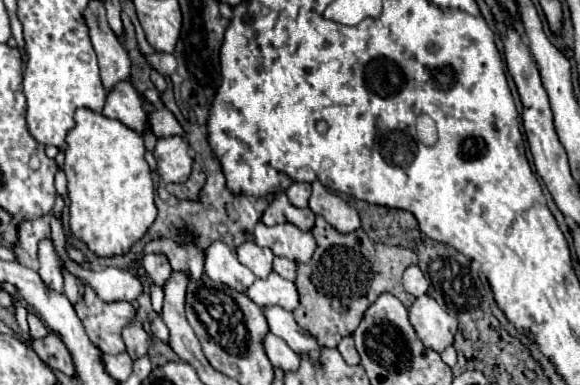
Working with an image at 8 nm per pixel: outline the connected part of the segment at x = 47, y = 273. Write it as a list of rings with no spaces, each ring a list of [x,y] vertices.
[[[43,240],[39,244],[39,276],[51,290],[63,294],[63,276],[61,276],[61,262],[53,250],[51,240]]]

